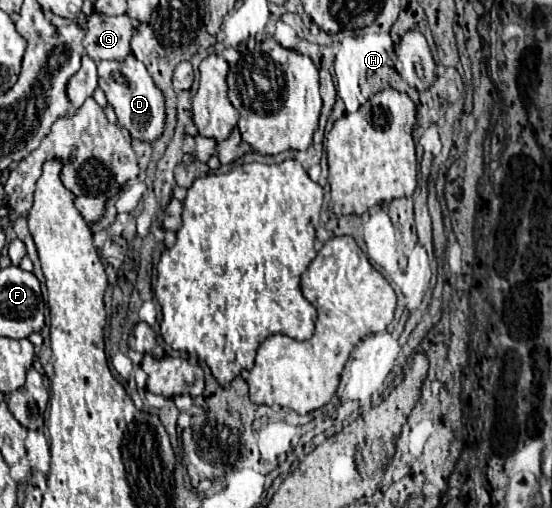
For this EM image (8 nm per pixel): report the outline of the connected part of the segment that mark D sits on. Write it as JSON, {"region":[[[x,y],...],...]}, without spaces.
{"region":[[[132,54],[126,60],[102,60],[98,64],[98,86],[106,92],[108,104],[114,108],[118,124],[130,132],[132,138],[142,142],[154,142],[162,136],[166,126],[166,106],[164,94],[154,84],[146,66],[138,62]]]}

